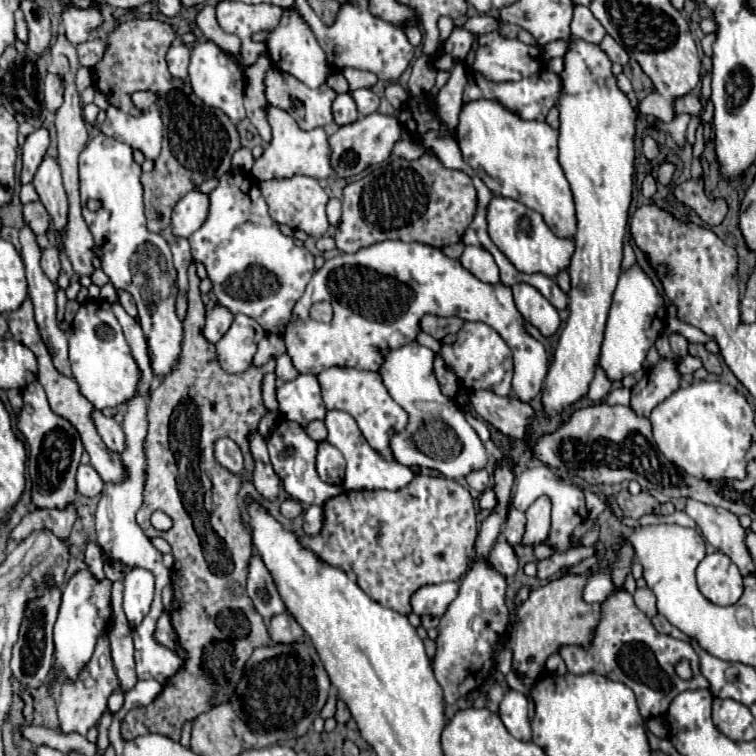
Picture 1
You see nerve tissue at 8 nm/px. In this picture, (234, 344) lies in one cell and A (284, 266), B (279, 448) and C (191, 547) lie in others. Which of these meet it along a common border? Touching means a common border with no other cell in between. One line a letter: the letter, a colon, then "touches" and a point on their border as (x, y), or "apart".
A: touches (252, 319)
B: apart
C: touches (225, 369)

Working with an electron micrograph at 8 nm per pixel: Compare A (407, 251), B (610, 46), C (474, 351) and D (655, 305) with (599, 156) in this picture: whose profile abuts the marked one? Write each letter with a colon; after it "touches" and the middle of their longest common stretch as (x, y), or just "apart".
A: touches (547, 371)
B: touches (605, 53)
C: apart
D: touches (607, 317)

